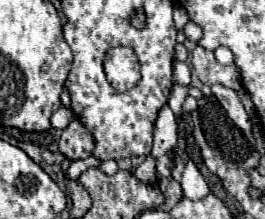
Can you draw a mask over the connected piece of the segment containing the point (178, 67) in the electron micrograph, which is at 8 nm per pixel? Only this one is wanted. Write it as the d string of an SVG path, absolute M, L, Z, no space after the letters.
M175 59L173 61L173 79L179 85L189 85L191 83L191 69L189 69L189 65Z

